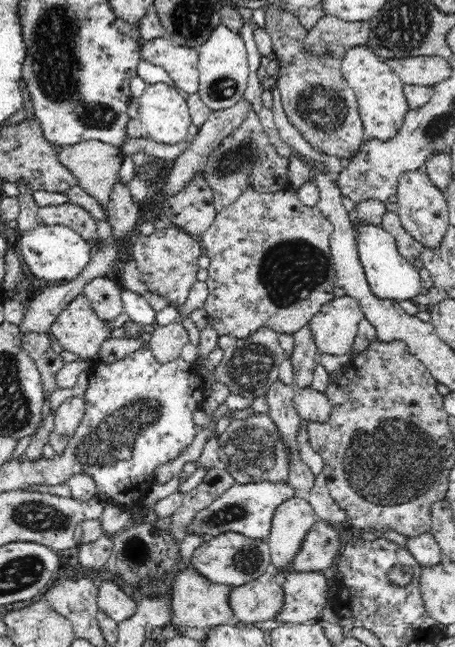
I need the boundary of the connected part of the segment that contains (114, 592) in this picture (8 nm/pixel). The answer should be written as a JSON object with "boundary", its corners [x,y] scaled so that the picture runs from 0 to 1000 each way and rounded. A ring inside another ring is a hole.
{"boundary":[[[220,900],[215,938],[262,964],[299,951],[299,932],[248,900]]]}

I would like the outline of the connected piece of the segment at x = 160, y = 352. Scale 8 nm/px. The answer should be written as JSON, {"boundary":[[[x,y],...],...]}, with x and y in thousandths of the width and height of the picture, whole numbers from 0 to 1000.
{"boundary":[[[391,498],[341,504],[321,535],[352,563],[367,563],[396,550],[396,541],[418,529],[415,515]]]}

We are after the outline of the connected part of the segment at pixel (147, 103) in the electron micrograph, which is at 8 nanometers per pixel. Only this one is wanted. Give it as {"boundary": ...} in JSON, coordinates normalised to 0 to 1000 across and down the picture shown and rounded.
{"boundary":[[[358,128],[330,130],[308,148],[305,185],[327,213],[369,224],[407,218],[422,193],[411,155]]]}

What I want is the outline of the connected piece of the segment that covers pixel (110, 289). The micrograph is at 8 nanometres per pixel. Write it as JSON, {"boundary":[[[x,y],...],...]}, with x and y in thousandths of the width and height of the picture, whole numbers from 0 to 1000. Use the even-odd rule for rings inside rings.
{"boundary":[[[259,428],[207,430],[182,445],[182,454],[198,462],[211,485],[233,496],[251,496],[270,484]]]}

